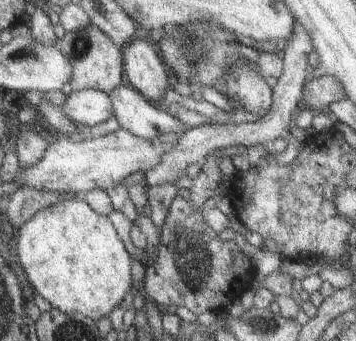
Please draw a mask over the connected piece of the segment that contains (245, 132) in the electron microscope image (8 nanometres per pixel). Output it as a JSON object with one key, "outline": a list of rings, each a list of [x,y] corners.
{"outline":[[[293,23],[290,36],[285,40],[282,54],[283,69],[280,76],[276,79],[276,83],[271,89],[271,105],[268,110],[255,122],[243,123],[215,123],[198,125],[190,127],[181,134],[177,143],[170,147],[163,155],[163,158],[156,167],[144,173],[144,184],[146,186],[172,183],[176,184],[176,180],[184,174],[184,169],[190,163],[196,163],[203,160],[212,150],[216,148],[224,148],[228,146],[245,146],[251,147],[256,143],[265,145],[271,144],[275,138],[286,138],[290,133],[289,119],[294,108],[298,106],[301,100],[301,92],[303,89],[304,76],[310,69],[307,60],[310,50],[313,46],[300,23]]]}

